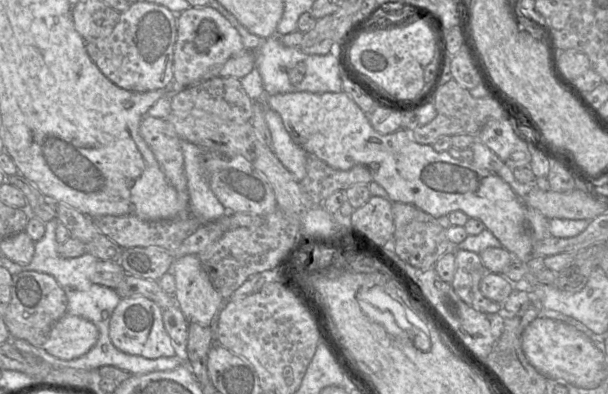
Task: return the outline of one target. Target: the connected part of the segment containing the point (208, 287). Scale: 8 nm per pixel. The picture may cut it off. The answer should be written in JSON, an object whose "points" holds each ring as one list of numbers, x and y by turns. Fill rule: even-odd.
{"points":[[189,254,174,260,170,272,175,277,177,306,188,322,209,327,225,300,215,289,198,255]]}

